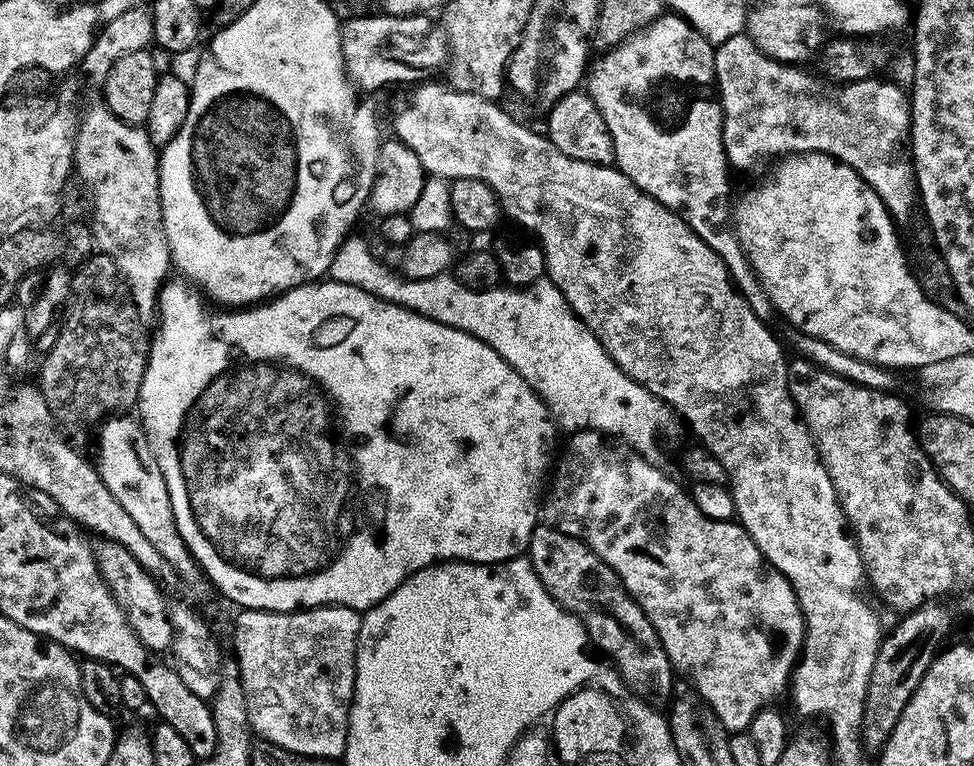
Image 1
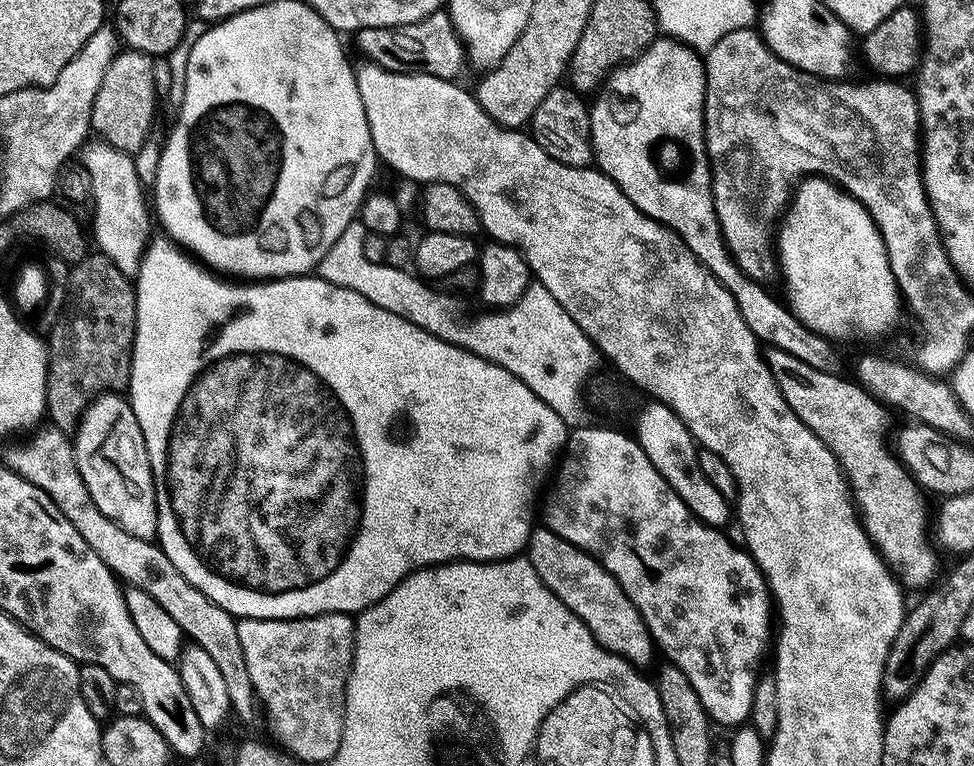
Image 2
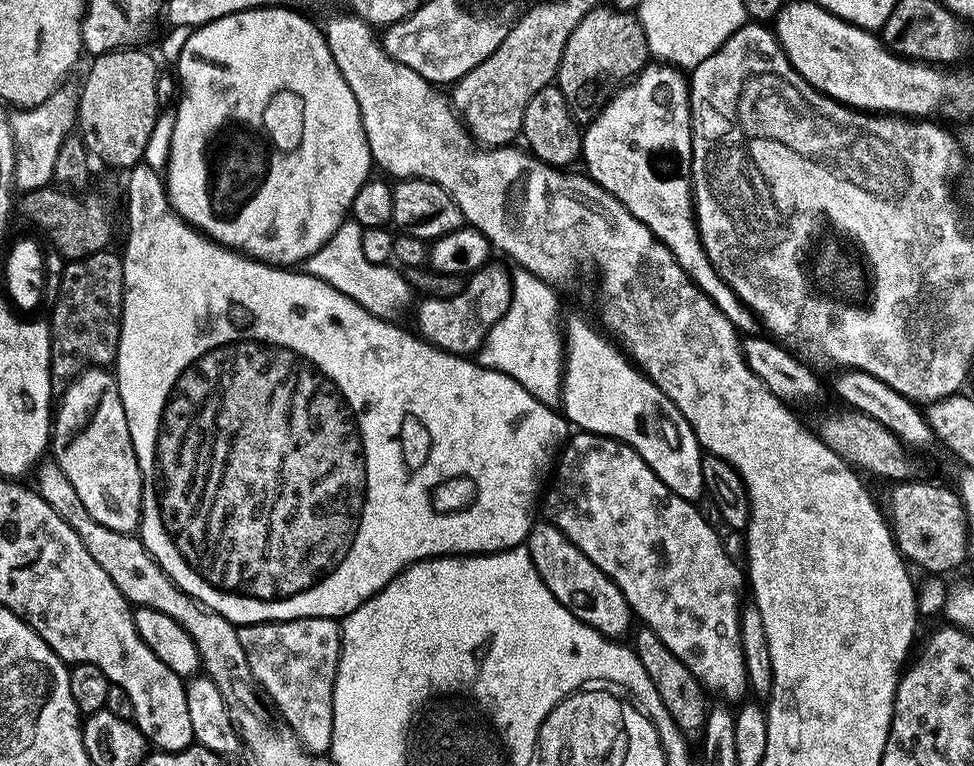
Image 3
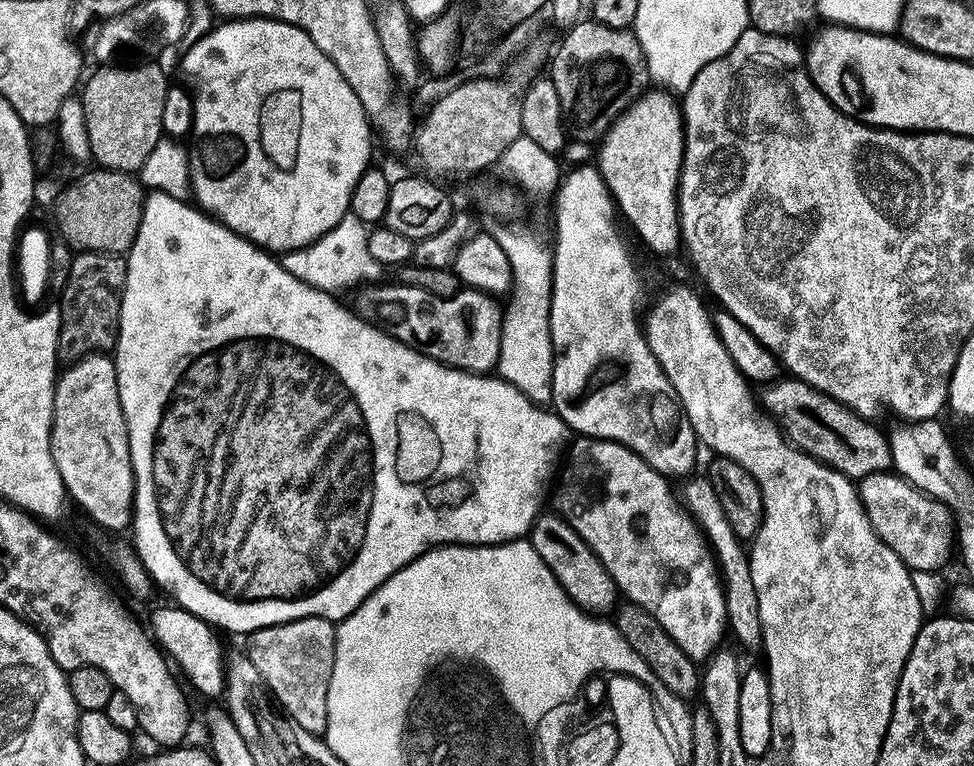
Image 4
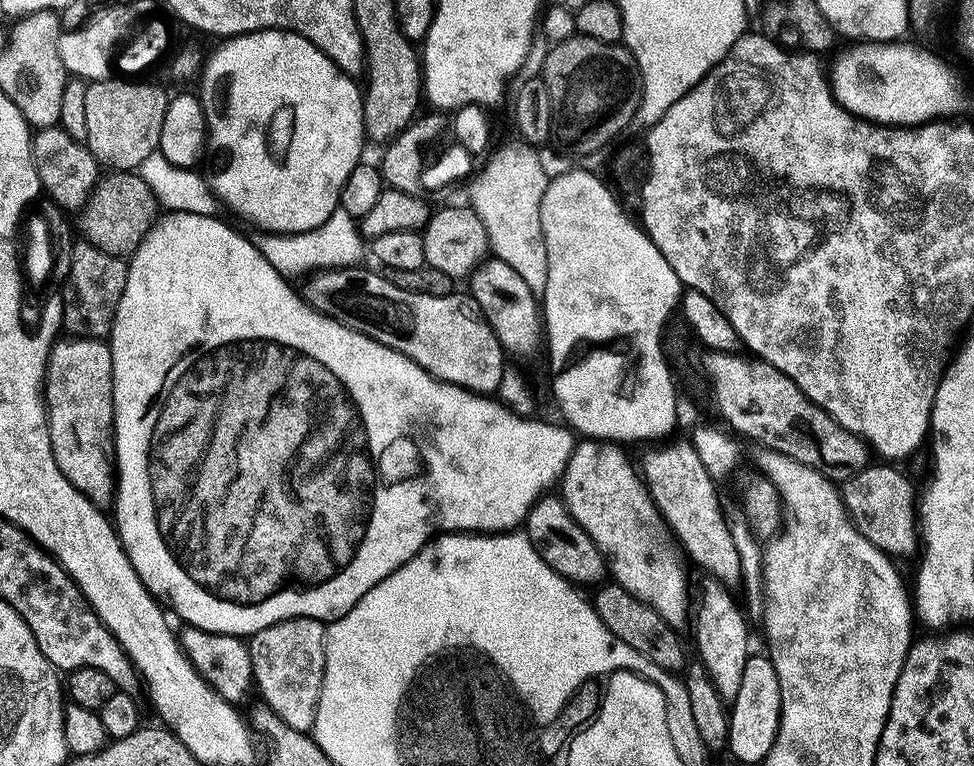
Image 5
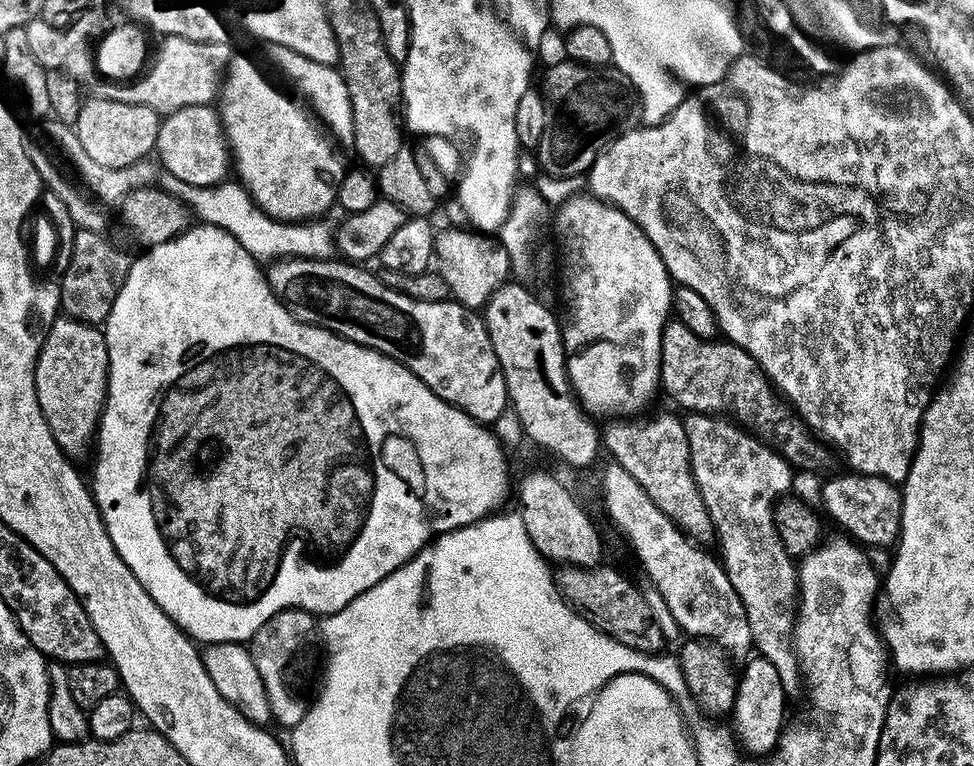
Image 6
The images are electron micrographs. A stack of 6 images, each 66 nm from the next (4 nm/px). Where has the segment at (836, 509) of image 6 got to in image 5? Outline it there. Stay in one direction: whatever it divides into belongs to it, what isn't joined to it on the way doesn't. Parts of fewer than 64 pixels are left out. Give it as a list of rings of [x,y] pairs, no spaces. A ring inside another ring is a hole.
[[[884,462],[877,465],[877,468],[876,465],[870,466],[854,478],[843,481],[842,495],[848,517],[852,519],[862,538],[874,542],[874,546],[878,546],[878,550],[882,550],[887,556],[915,557],[922,544],[918,492],[912,489],[911,482],[896,469],[899,467],[889,466]]]

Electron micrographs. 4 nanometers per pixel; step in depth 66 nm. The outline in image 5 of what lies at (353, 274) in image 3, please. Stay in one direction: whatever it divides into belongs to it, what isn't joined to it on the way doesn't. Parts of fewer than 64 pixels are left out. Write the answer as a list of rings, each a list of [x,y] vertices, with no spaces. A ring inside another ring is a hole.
[[[343,210],[335,212],[330,222],[322,225],[317,232],[297,236],[264,234],[259,238],[258,247],[266,262],[270,262],[270,266],[274,266],[274,270],[278,270],[278,274],[285,278],[307,278],[318,272],[330,272],[334,268],[355,268],[361,263],[364,252],[366,256],[366,240],[362,235],[361,225]]]

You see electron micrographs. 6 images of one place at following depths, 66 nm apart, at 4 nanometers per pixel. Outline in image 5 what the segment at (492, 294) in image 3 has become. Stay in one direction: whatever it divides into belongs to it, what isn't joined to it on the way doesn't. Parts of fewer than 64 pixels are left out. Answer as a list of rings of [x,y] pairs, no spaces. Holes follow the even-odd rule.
[[[360,266],[334,268],[330,272],[318,272],[307,277],[305,284],[308,285],[302,288],[305,302],[323,316],[336,320],[358,334],[366,334],[366,338],[410,358],[410,362],[422,366],[422,370],[426,370],[435,380],[465,388],[477,396],[491,397],[499,393],[506,375],[506,353],[490,322],[471,295],[427,296],[424,292],[407,292],[406,289],[391,284],[386,277],[379,276],[376,272],[363,272],[362,269]]]

